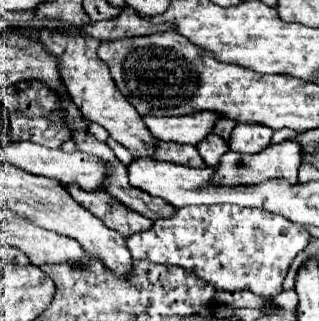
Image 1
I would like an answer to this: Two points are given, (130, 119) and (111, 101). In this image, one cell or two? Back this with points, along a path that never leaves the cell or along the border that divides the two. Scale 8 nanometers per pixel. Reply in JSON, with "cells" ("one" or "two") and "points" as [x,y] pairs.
{"cells":"one","points":[[120,112]]}

